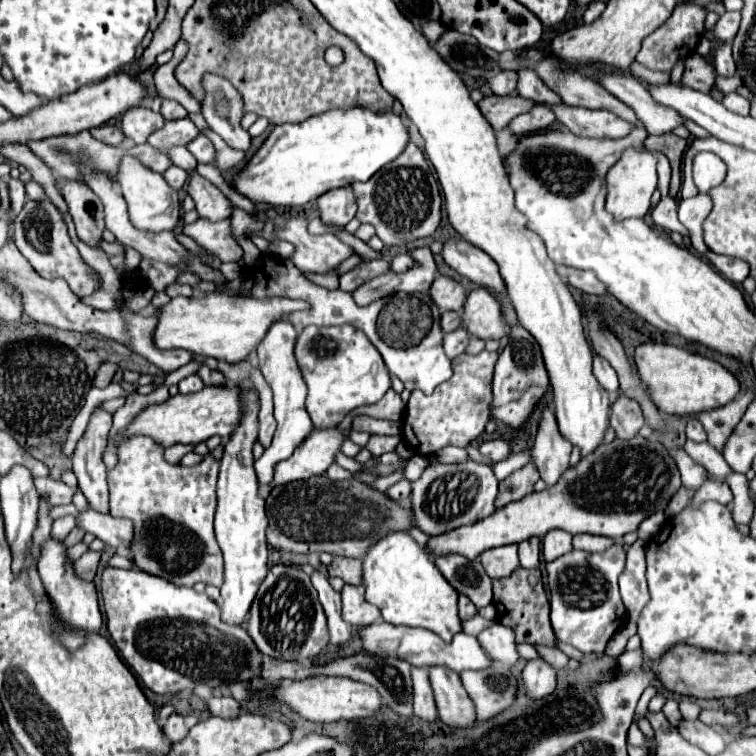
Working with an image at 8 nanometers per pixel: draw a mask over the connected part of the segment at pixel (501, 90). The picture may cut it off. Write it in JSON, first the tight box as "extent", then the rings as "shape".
{"extent":[488,70,516,96],"shape":[[[502,70],[496,76],[488,78],[488,86],[496,96],[510,96],[516,90],[516,72]]]}

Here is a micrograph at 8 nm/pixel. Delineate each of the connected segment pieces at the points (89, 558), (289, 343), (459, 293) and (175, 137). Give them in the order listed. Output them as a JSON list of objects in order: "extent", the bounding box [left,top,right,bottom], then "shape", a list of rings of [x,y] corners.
[{"extent":[74,552,100,582],"shape":[[[84,552],[74,562],[74,574],[78,578],[84,578],[86,582],[92,582],[94,574],[96,574],[96,568],[98,568],[98,560],[100,560],[100,552]]]},{"extent":[254,322,312,486],"shape":[[[276,322],[270,326],[266,338],[262,340],[262,344],[258,346],[258,358],[260,358],[260,370],[266,378],[266,382],[270,384],[272,392],[274,392],[274,418],[278,422],[278,430],[274,434],[274,440],[270,444],[270,448],[264,450],[264,454],[254,462],[254,470],[256,470],[256,478],[260,486],[270,486],[272,478],[274,478],[274,466],[282,460],[286,460],[294,448],[312,432],[312,420],[308,418],[306,412],[306,382],[300,374],[300,366],[296,362],[294,356],[294,346],[296,346],[296,330],[290,322]]]},{"extent":[430,276,468,312],"shape":[[[438,276],[432,282],[430,296],[440,306],[440,310],[456,310],[456,312],[460,312],[464,308],[464,298],[468,296],[468,290],[460,282],[456,282],[452,278]]]},{"extent":[148,118,198,150],"shape":[[[182,118],[182,120],[170,120],[166,122],[164,128],[156,130],[150,138],[148,138],[148,144],[158,148],[158,150],[168,150],[172,146],[186,146],[188,142],[192,142],[196,136],[198,136],[198,128],[194,126],[194,122],[190,118]]]}]

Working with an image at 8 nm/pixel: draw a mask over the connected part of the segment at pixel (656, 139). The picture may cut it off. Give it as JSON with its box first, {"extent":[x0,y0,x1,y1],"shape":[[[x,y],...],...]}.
{"extent":[646,132,686,194],"shape":[[[668,132],[668,134],[662,134],[662,136],[648,136],[646,138],[646,144],[650,148],[656,148],[660,150],[668,160],[670,160],[670,166],[672,166],[672,182],[670,182],[670,194],[676,194],[678,188],[680,188],[680,166],[682,166],[682,156],[684,156],[684,150],[686,150],[686,140],[684,138],[678,138],[676,134]]]}

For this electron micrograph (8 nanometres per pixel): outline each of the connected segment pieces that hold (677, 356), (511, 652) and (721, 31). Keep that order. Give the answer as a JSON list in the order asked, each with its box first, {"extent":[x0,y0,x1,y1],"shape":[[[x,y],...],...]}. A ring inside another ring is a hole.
[{"extent":[636,344,740,414],"shape":[[[642,344],[636,348],[636,368],[648,386],[652,402],[666,414],[698,414],[730,404],[740,394],[736,376],[712,358],[670,344]]]},{"extent":[478,622,520,666],"shape":[[[494,622],[486,630],[482,630],[478,634],[478,642],[482,644],[482,648],[486,650],[486,654],[492,660],[502,662],[506,666],[514,666],[518,662],[518,658],[520,658],[512,630],[508,630],[500,622]]]},{"extent":[714,12,740,42],"shape":[[[724,12],[714,26],[714,36],[722,42],[730,42],[736,36],[738,26],[740,26],[740,14],[738,12]]]}]

